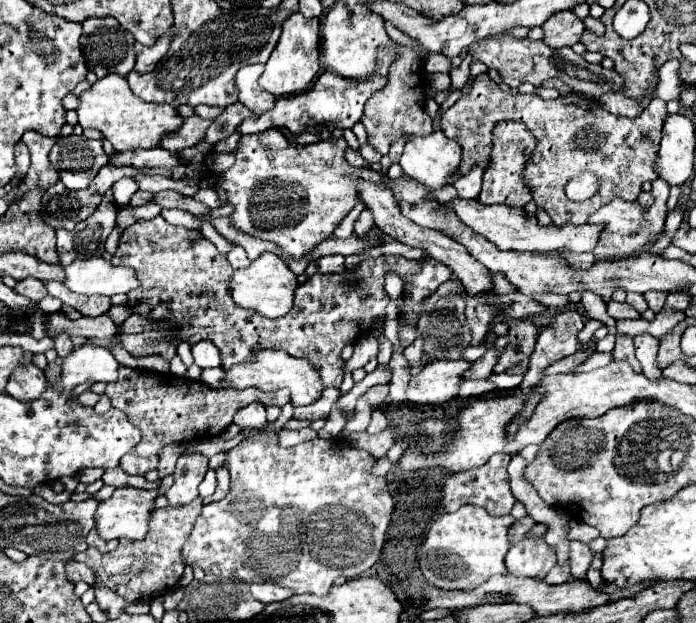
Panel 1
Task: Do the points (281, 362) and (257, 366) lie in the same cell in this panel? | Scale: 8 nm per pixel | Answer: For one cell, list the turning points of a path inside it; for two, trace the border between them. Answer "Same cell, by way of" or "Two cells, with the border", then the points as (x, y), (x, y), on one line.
Same cell, by way of (269, 363)

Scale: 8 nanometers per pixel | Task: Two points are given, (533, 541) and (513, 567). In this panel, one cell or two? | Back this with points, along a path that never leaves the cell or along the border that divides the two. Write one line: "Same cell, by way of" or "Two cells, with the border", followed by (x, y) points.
Same cell, by way of (524, 558)

